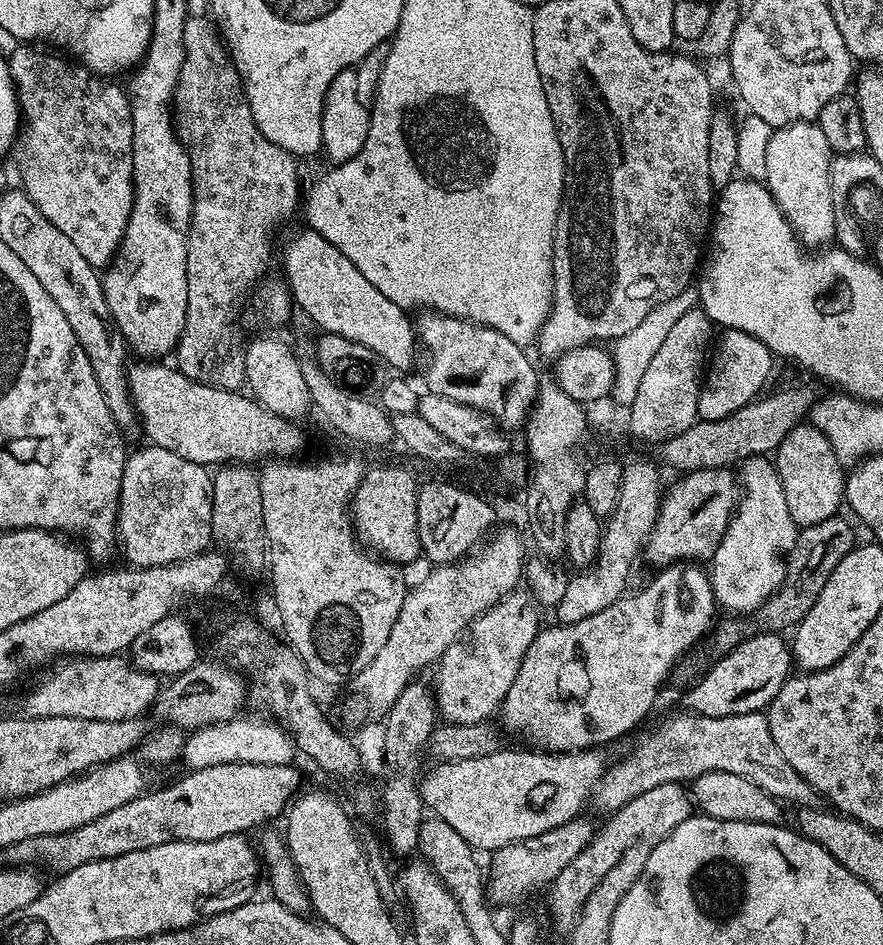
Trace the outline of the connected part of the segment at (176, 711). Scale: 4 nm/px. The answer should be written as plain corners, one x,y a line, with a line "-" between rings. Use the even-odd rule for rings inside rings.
198,662
190,670
165,683
154,705
157,718
160,722
167,722
183,730
205,728
237,719
241,715
240,707
244,704
245,681
239,671
228,668
220,664

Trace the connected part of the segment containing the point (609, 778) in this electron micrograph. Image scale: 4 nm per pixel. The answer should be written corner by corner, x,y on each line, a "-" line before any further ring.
750,712
748,714
734,714
733,716
697,716
695,714
683,714
684,716
672,716
665,724
660,724
649,736
640,740
640,745
629,756
624,756
616,765
614,763
607,769
594,791
594,804
605,808
605,813
611,814
619,810
630,798
638,798
638,794
646,794
646,790
654,790
654,786
662,786
666,782
691,782
696,777
713,772
714,770
726,770
726,774
742,774
742,778
750,778
754,786
766,790
771,796
781,802
790,800
794,806
812,806
817,803
818,794
782,758
782,750
774,746
774,738
770,736
768,718
764,712

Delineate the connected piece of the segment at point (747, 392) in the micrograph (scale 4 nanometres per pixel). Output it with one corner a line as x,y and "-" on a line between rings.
737,328
723,329
715,339
698,398
697,417
716,420
728,417
755,399
770,376
774,357
760,339

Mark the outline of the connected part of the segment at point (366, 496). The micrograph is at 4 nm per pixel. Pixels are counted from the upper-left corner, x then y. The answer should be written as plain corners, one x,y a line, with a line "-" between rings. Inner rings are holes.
400,464
369,467
360,488
351,497
350,515
357,533
368,532
368,540
375,553
397,565
412,564
421,559
418,532
418,481
408,468

